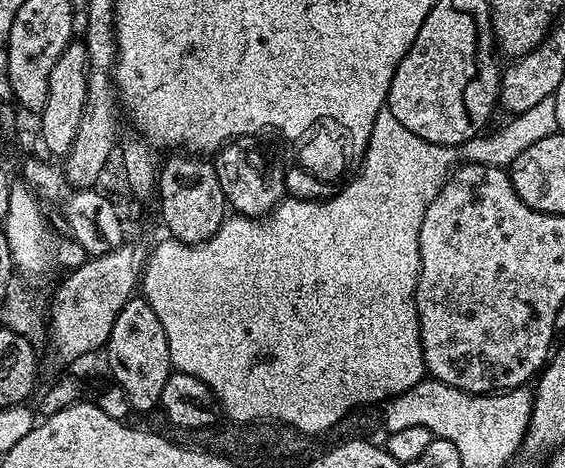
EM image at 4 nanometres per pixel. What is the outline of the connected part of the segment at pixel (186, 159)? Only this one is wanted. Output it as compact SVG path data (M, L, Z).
M171 155L157 173L157 202L163 225L182 245L199 245L222 227L229 206L221 183L217 183L214 164L199 155Z

